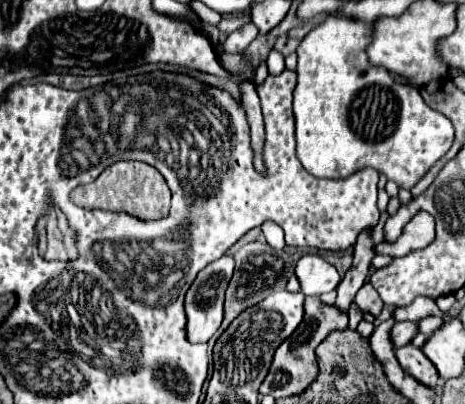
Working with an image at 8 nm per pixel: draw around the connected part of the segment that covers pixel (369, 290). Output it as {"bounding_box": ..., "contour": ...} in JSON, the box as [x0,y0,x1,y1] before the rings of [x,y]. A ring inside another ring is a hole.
{"bounding_box":[355,282,383,316],"contour":[[[365,282],[361,286],[361,290],[355,296],[355,302],[363,312],[371,312],[373,316],[379,316],[381,308],[383,308],[383,300],[379,298],[379,294],[375,294],[375,288],[369,282]]]}

